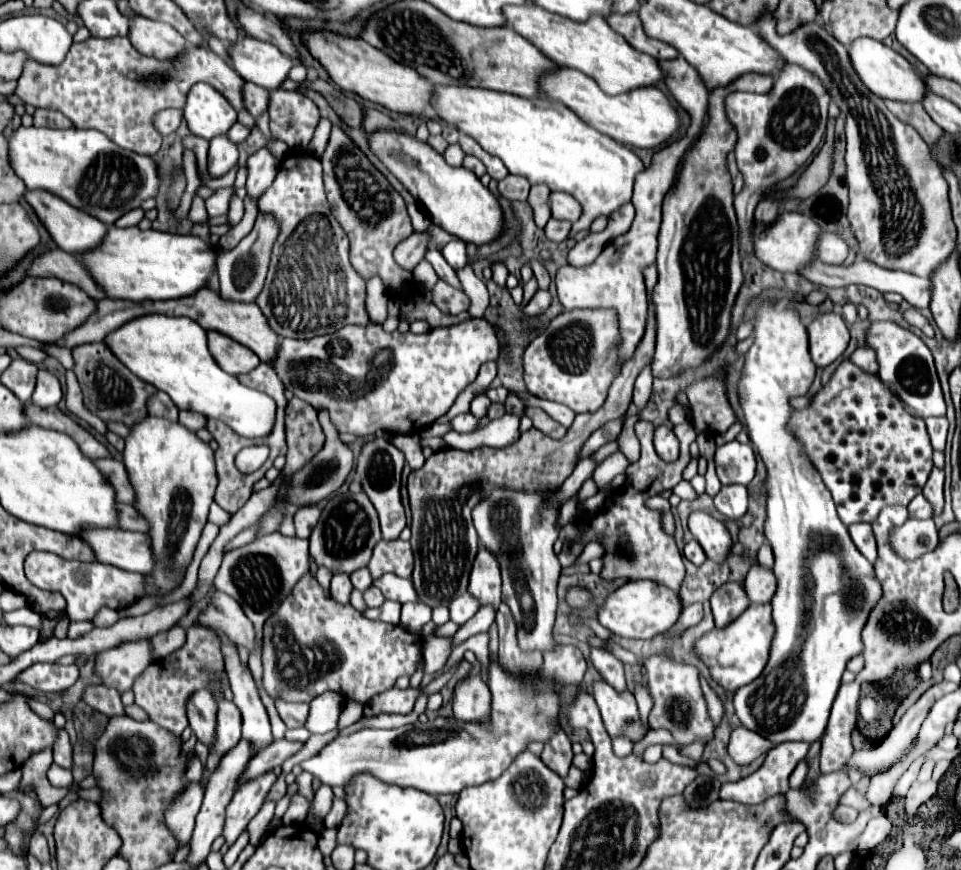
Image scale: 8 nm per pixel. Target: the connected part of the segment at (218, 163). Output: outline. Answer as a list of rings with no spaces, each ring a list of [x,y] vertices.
[[[217,135],[209,141],[209,173],[213,177],[225,175],[233,165],[237,165],[239,151],[233,141],[225,135]]]

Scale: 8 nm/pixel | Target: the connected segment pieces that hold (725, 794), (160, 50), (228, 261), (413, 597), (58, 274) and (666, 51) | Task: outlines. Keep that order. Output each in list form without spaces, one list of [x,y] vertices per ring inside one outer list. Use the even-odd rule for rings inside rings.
[[[781,743],[781,745],[773,747],[767,753],[765,763],[753,775],[745,777],[745,779],[741,779],[737,783],[725,783],[721,787],[721,791],[719,791],[719,797],[729,799],[729,801],[737,801],[737,803],[743,803],[743,805],[759,805],[763,801],[767,801],[769,797],[785,793],[789,789],[789,785],[787,785],[789,775],[793,773],[795,765],[807,757],[809,747],[811,747],[809,743]]]
[[[141,15],[131,17],[129,41],[139,53],[151,57],[173,57],[185,45],[185,39],[171,25],[155,23]]]
[[[259,213],[253,231],[241,239],[237,247],[231,251],[219,251],[219,281],[221,281],[221,297],[227,301],[237,301],[237,303],[255,303],[259,297],[265,275],[267,275],[267,265],[269,265],[269,255],[271,255],[271,245],[275,243],[279,229],[271,217],[263,217]],[[245,273],[251,273],[245,277]]]
[[[387,573],[387,575],[383,575],[379,581],[373,581],[373,585],[377,585],[377,587],[383,591],[385,599],[399,601],[399,603],[419,601],[417,591],[415,591],[415,587],[413,587],[413,581],[411,581],[411,579],[397,577],[395,573]]]
[[[63,249],[47,251],[43,257],[35,259],[33,267],[29,269],[29,275],[35,275],[35,277],[55,277],[55,279],[61,279],[61,281],[67,281],[67,283],[83,287],[97,301],[107,299],[107,293],[91,277],[87,267],[83,265],[83,261],[77,255],[65,253]]]
[[[639,7],[633,9],[631,13],[625,13],[625,15],[615,15],[611,19],[607,19],[607,23],[617,31],[621,33],[627,41],[631,41],[631,45],[643,53],[649,53],[653,57],[659,57],[659,59],[677,59],[679,57],[679,51],[659,39],[653,39],[645,33],[643,25],[641,25],[641,19],[639,19]]]

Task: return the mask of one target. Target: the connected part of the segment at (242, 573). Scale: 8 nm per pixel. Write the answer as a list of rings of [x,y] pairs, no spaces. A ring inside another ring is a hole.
[[[277,531],[225,553],[219,573],[215,577],[215,587],[233,597],[255,625],[255,631],[261,633],[263,623],[273,613],[277,613],[277,609],[291,595],[299,579],[307,573],[309,573],[309,543],[299,537],[285,537]]]

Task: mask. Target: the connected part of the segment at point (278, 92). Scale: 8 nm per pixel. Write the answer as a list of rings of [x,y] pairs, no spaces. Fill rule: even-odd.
[[[281,87],[269,91],[269,115],[273,137],[285,141],[291,149],[307,149],[321,117],[309,97]]]

